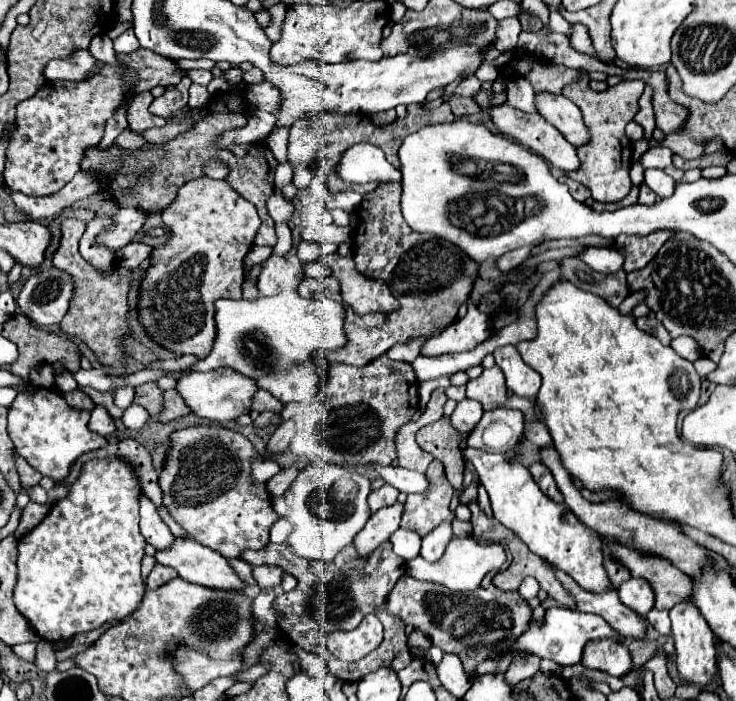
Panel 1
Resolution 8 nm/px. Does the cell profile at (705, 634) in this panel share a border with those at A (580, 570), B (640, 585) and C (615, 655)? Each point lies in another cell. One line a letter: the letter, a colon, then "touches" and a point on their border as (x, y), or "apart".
A: apart
B: apart
C: apart

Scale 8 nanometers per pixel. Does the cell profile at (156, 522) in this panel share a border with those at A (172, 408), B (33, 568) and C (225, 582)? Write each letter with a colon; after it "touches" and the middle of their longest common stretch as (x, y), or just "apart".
A: apart
B: touches (139, 520)
C: touches (167, 548)

